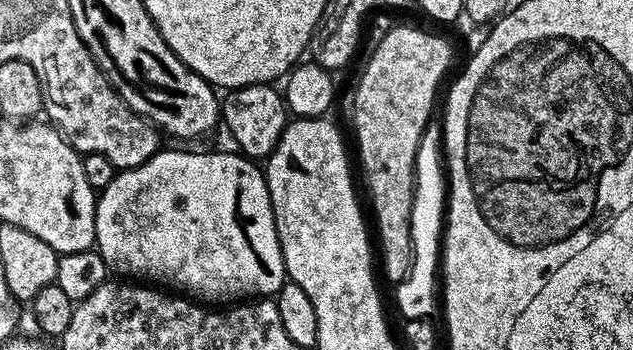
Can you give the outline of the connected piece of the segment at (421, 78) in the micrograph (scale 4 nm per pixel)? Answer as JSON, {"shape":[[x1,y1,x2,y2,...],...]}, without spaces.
{"shape":[[396,26,376,46,368,58,356,95,352,98,352,122,356,125,356,146,360,149,360,166,368,181,372,210,376,213,376,234,380,237,380,254,384,257,384,274,392,284,400,284,409,277,412,266,411,206,415,198,415,160,424,130,430,123,432,101,436,89,448,70,452,50,436,34,415,30,412,26]]}

